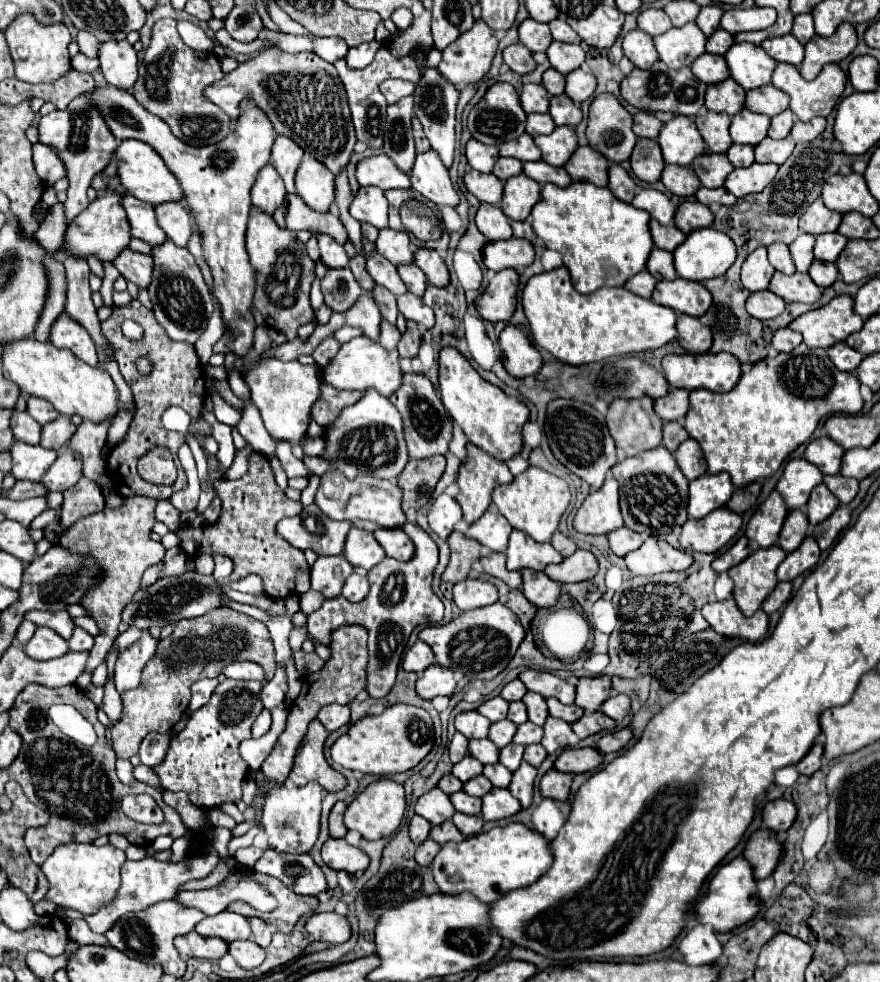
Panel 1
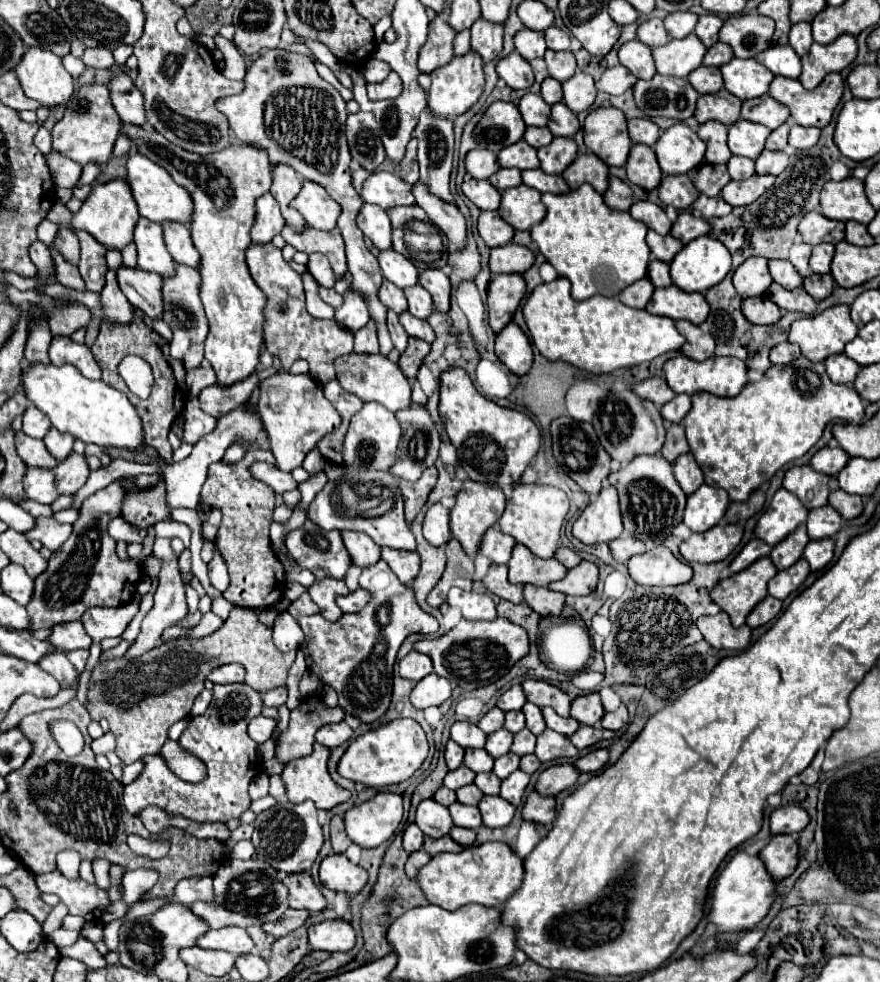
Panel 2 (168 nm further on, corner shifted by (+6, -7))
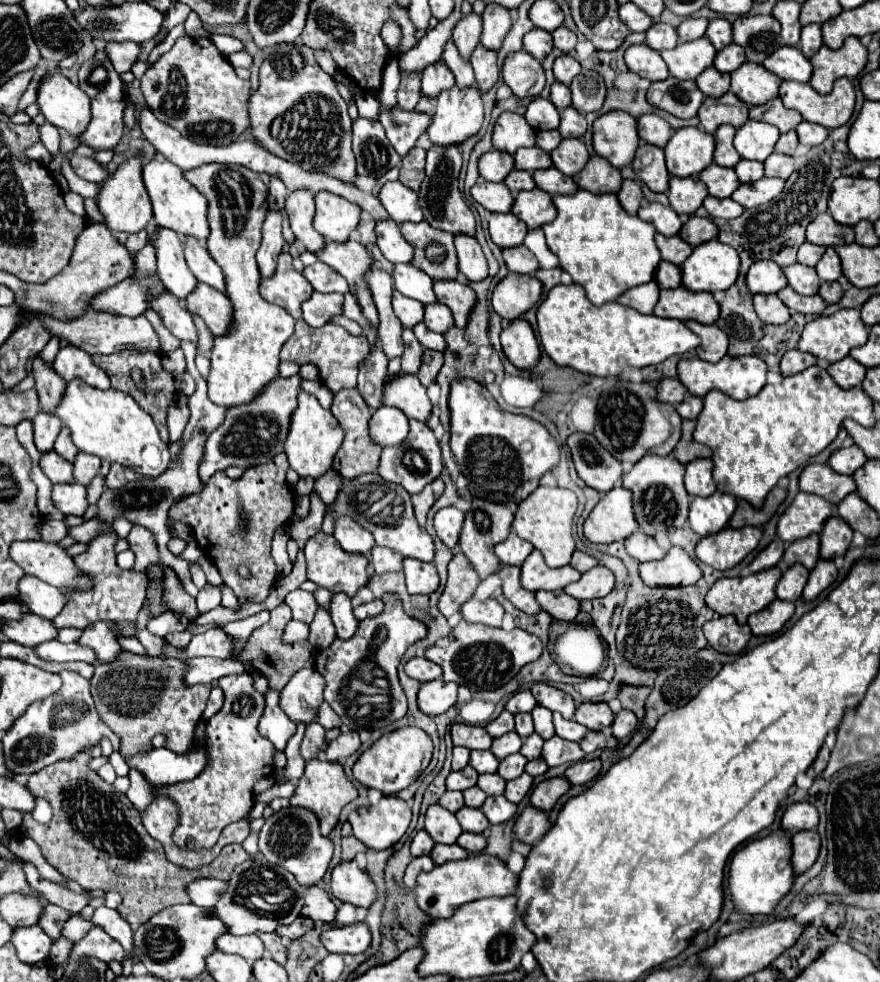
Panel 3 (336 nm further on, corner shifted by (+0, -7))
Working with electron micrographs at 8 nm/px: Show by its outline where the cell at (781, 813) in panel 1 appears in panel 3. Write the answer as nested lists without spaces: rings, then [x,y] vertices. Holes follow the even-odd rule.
[[[801,801],[801,803],[791,803],[783,815],[783,823],[781,827],[797,833],[801,829],[813,829],[819,825],[819,811],[815,805]]]

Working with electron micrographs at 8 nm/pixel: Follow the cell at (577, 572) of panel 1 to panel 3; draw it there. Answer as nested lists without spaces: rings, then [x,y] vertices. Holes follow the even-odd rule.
[[[597,565],[593,567],[591,571],[583,573],[579,581],[571,583],[569,587],[565,587],[563,591],[579,601],[583,599],[597,599],[597,597],[605,597],[613,591],[615,587],[615,575],[603,567],[603,565]]]

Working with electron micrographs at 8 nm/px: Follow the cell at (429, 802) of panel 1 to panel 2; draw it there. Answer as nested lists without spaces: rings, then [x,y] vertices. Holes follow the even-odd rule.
[[[423,799],[417,807],[417,817],[415,823],[419,825],[419,829],[427,835],[427,837],[443,837],[449,833],[449,829],[453,827],[451,815],[447,811],[447,807],[439,805],[433,799]]]

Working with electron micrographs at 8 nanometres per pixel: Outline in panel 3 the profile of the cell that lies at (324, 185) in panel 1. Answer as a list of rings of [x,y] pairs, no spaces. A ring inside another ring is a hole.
[[[327,191],[315,195],[315,205],[315,229],[329,243],[345,243],[359,223],[359,205],[339,199],[337,195],[327,195]]]

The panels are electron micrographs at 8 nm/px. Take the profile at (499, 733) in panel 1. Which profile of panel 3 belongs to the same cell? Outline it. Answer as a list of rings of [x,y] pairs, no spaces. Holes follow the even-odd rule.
[[[511,731],[511,733],[507,733],[507,735],[499,737],[499,739],[493,739],[491,751],[493,751],[493,755],[501,761],[501,759],[505,759],[507,755],[517,753],[517,751],[521,749],[521,743],[523,743],[521,737],[519,737],[515,731]]]

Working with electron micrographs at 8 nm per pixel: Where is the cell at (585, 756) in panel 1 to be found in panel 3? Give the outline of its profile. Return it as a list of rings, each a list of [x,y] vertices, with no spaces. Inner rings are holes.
[[[553,777],[543,783],[539,783],[531,793],[531,807],[549,813],[555,805],[555,801],[569,791],[569,781],[563,777]]]

